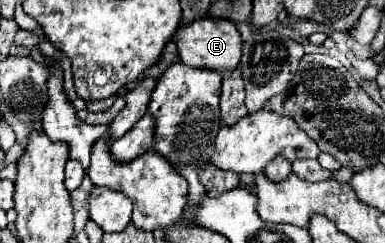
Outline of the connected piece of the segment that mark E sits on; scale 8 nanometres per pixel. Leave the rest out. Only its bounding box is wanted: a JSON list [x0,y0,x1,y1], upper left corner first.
[176,17,242,77]

